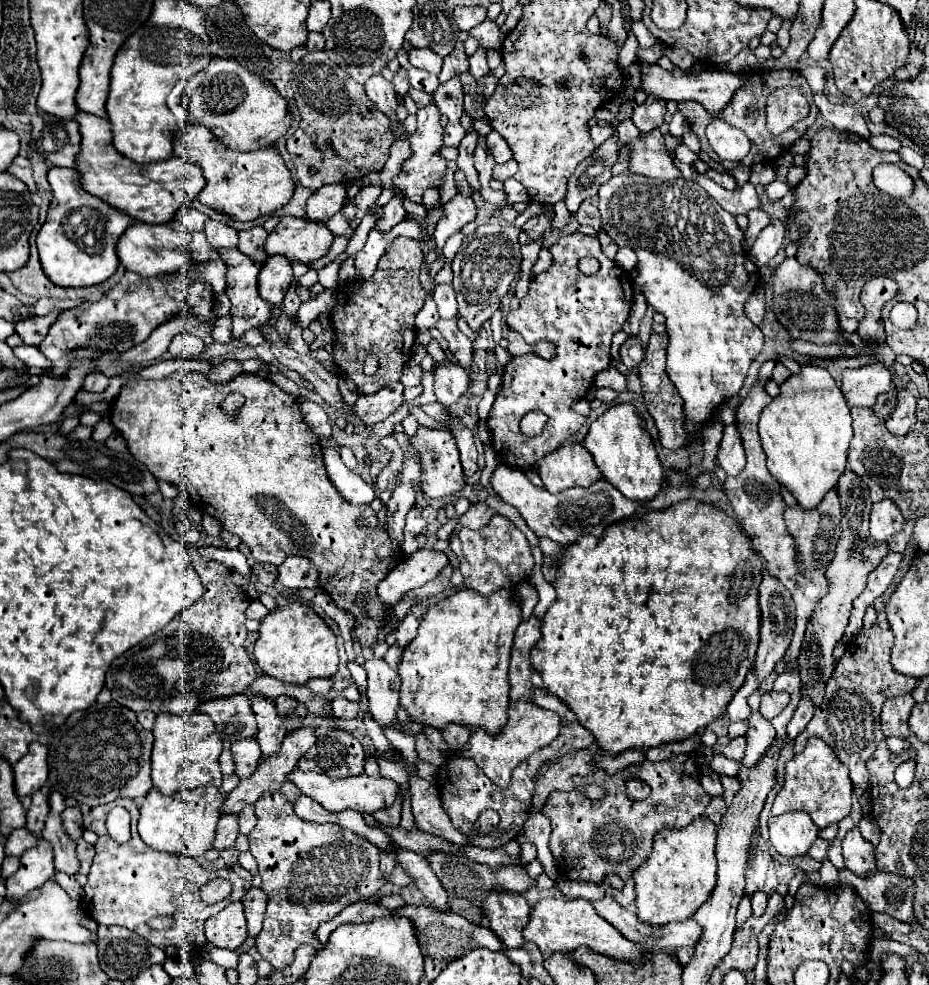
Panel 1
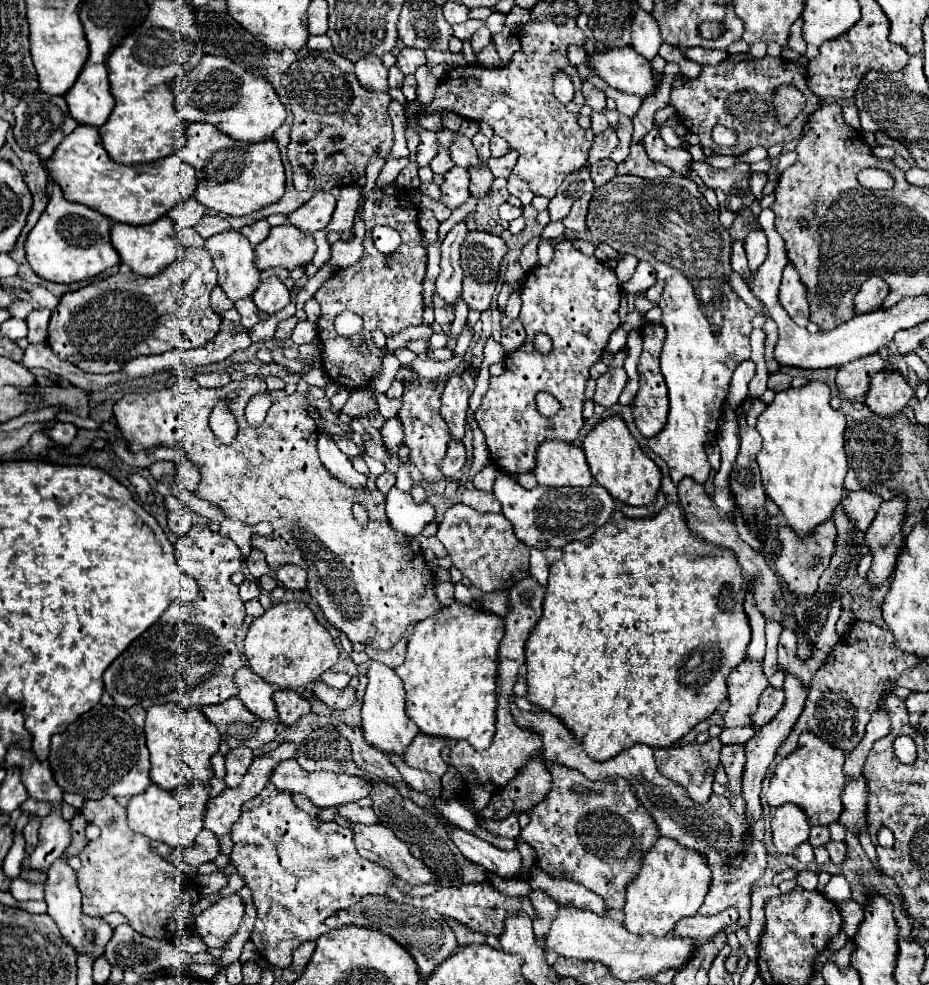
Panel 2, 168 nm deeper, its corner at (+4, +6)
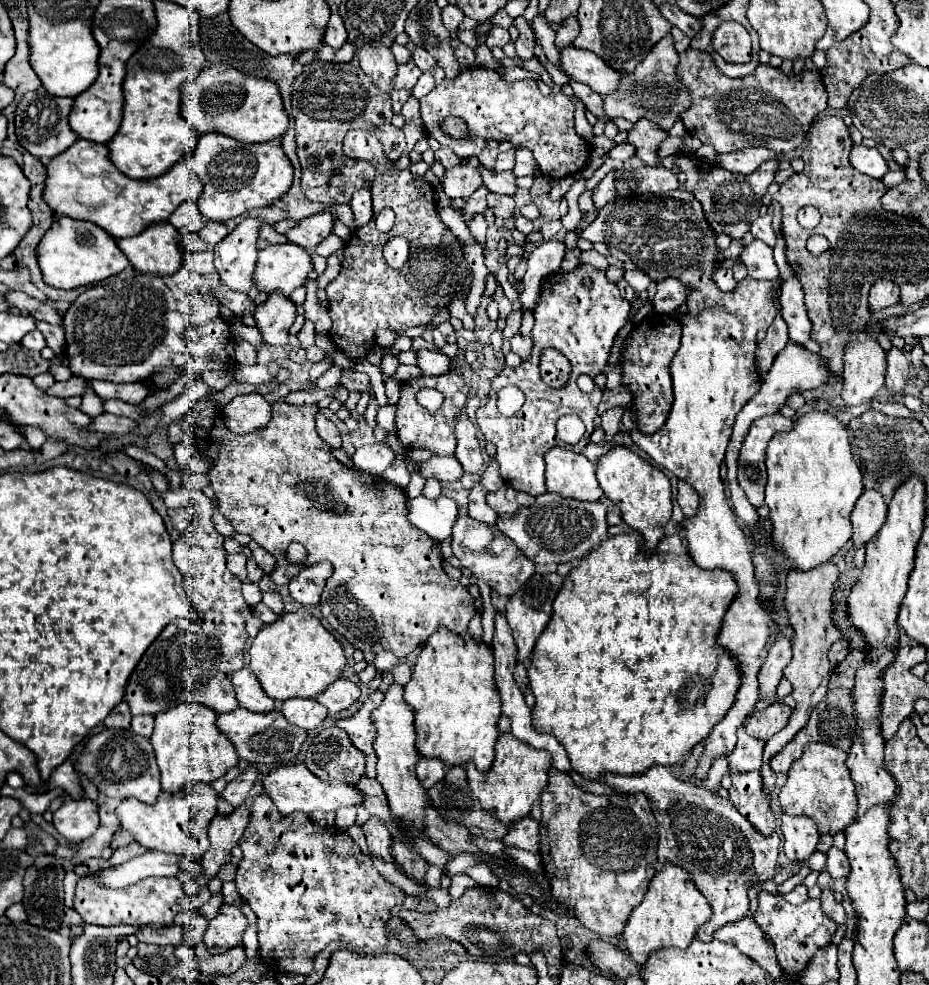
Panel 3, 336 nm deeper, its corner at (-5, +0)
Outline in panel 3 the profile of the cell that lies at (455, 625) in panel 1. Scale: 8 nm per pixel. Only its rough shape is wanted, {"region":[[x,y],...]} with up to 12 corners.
{"region":[[448,628],[416,658],[404,700],[416,748],[494,762],[494,648]]}

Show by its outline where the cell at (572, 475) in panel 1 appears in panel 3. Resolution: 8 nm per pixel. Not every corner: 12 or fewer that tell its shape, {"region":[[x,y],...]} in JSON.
{"region":[[554,448],[546,488],[566,498],[600,500],[596,466]]}

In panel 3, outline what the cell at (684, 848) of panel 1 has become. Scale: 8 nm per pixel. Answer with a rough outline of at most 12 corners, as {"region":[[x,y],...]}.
{"region":[[666,864],[624,928],[642,966],[688,948],[712,908],[690,874]]}

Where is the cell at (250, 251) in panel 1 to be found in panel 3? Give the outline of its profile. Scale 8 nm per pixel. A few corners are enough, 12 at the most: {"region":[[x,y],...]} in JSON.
{"region":[[262,224],[258,232],[258,250],[286,242],[274,226]]}

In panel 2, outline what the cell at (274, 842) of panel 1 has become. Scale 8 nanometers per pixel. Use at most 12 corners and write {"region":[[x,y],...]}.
{"region":[[271,782],[229,864],[277,968],[393,874]]}

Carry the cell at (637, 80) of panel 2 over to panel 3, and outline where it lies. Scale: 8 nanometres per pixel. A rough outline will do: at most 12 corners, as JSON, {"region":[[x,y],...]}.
{"region":[[566,48],[562,66],[576,82],[606,96],[622,72],[594,52]]}

